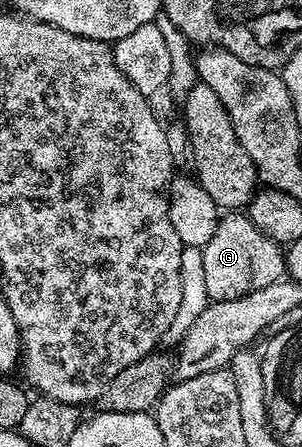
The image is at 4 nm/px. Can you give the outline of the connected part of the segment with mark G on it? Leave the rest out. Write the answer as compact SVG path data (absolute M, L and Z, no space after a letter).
M231 211L218 221L208 244L203 246L204 281L213 302L238 299L257 288L281 281L285 277L286 257L283 247L252 224L247 213Z

